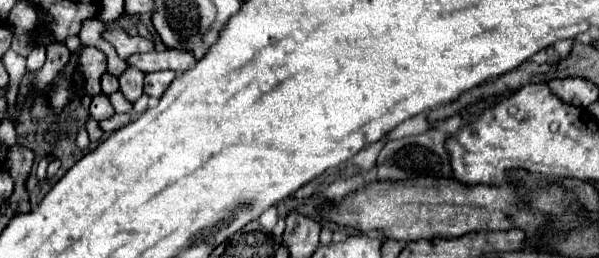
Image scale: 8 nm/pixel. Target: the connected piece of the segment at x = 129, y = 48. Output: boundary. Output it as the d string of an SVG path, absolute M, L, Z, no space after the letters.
M122 29L104 31L102 37L116 47L120 59L128 59L128 57L134 55L134 53L146 53L146 51L152 51L152 49L154 49L154 43L152 43L150 39L130 37L130 35L126 35Z

